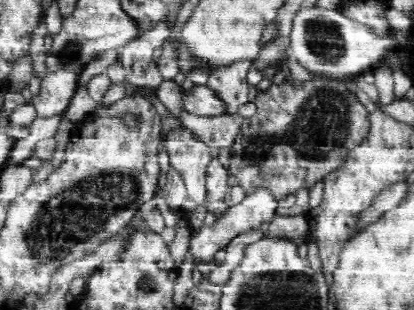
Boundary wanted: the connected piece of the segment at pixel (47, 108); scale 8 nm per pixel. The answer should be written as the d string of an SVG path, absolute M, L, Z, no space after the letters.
M84 66L62 67L47 73L41 82L40 94L32 95L29 101L34 104L37 116L49 117L66 110L78 90L82 72Z

